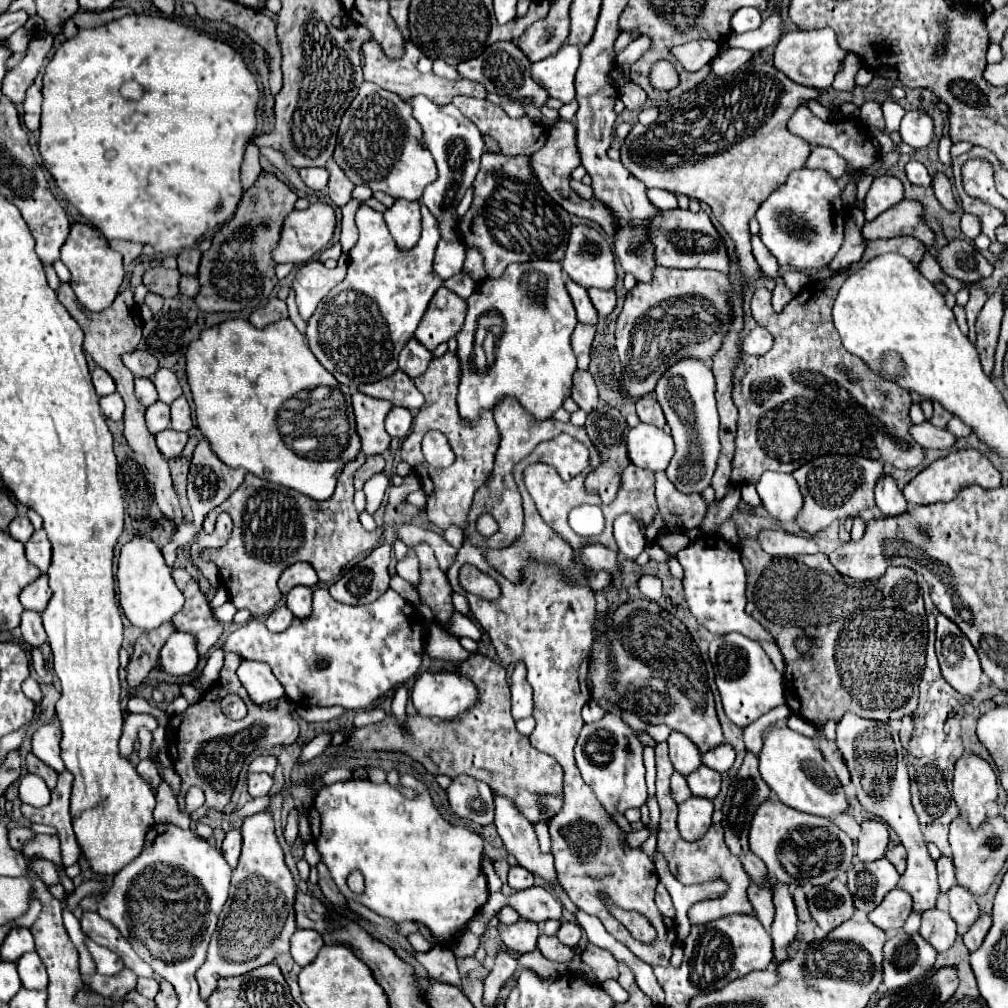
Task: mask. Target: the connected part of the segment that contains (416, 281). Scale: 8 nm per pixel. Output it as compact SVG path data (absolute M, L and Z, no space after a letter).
M361 204L357 210L357 228L359 240L349 252L349 270L347 278L337 284L323 302L319 302L315 314L309 318L307 338L309 348L317 356L317 360L337 378L337 382L345 386L359 386L367 382L377 382L391 376L397 370L397 356L407 340L413 338L413 332L419 326L423 312L435 290L443 280L433 272L433 254L439 242L439 220L421 205L422 232L419 242L411 250L399 250L389 234L387 222L381 212Z

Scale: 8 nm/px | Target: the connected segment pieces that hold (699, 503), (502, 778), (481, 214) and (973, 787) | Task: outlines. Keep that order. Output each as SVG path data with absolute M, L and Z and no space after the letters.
M665 471L655 472L655 496L659 504L659 512L667 526L681 528L697 528L705 516L707 504L699 494L683 494L679 492Z
M469 658L467 662L459 664L455 668L455 672L467 680L471 680L477 688L477 704L471 706L467 712L459 714L455 720L439 720L439 718L413 714L413 716L405 718L403 726L397 722L397 716L393 712L389 712L387 718L381 720L379 724L369 724L363 728L357 728L357 726L343 728L345 742L341 744L341 750L343 752L347 752L347 750L401 752L401 754L407 754L409 758L417 760L419 764L423 764L423 768L433 776L445 774L449 778L457 778L459 774L469 774L473 778L487 782L495 794L509 798L529 822L547 822L563 806L563 770L555 758L535 750L529 744L529 738L515 730L515 720L511 716L511 692L509 692L509 684L505 680L505 668L489 658L479 658L479 660Z
M483 152L481 168L473 182L473 204L457 222L463 246L477 248L483 256L487 278L499 278L511 262L553 260L561 262L571 220L557 206L529 170L529 158L505 158L503 154Z
M963 754L955 762L953 798L961 814L977 828L985 820L987 804L997 798L997 776L991 764L977 754Z

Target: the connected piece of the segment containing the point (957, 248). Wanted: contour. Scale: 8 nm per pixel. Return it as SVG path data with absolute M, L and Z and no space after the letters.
M949 240L937 254L937 262L947 276L953 276L965 284L979 282L989 278L993 272L993 264L987 258L973 250L967 240Z

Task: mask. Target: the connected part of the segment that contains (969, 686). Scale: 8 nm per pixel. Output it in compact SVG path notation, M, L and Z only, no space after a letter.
M937 614L937 658L945 680L961 694L971 696L979 688L981 664L971 642L947 616Z

